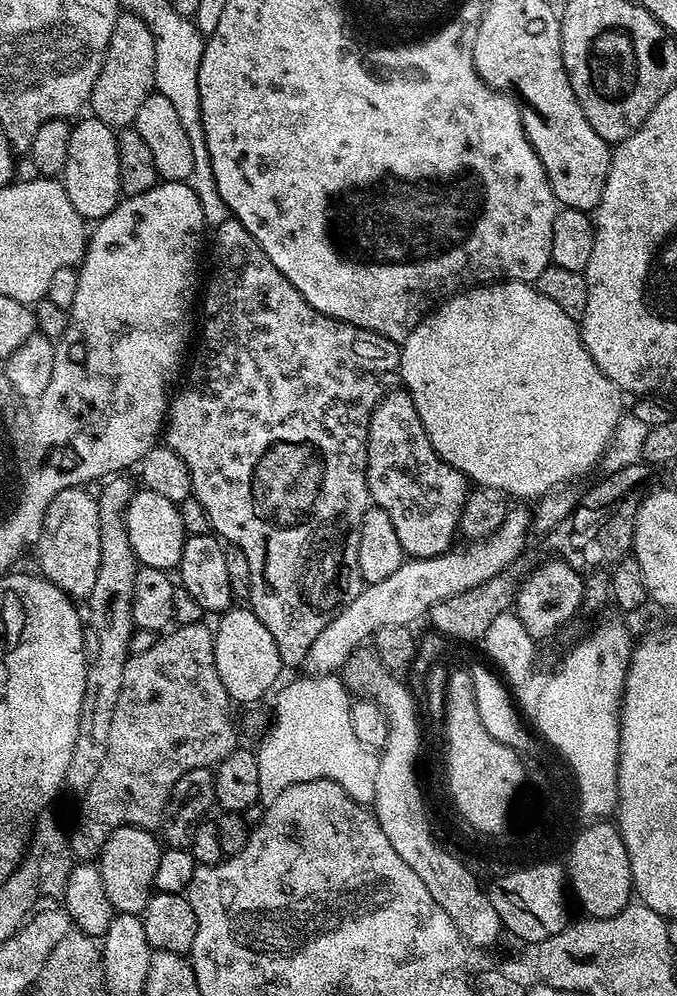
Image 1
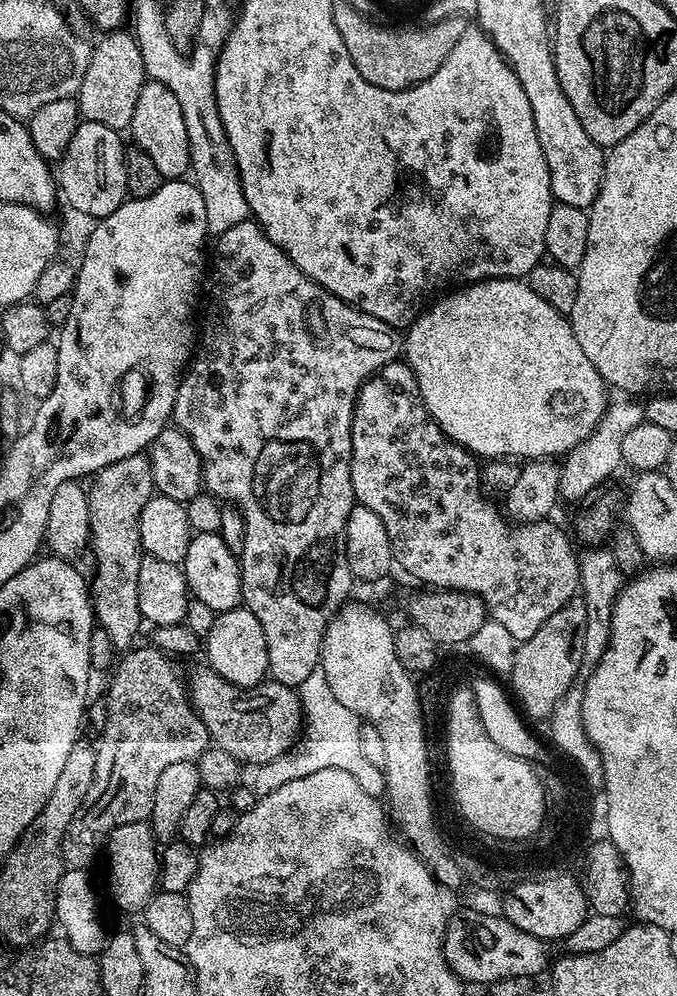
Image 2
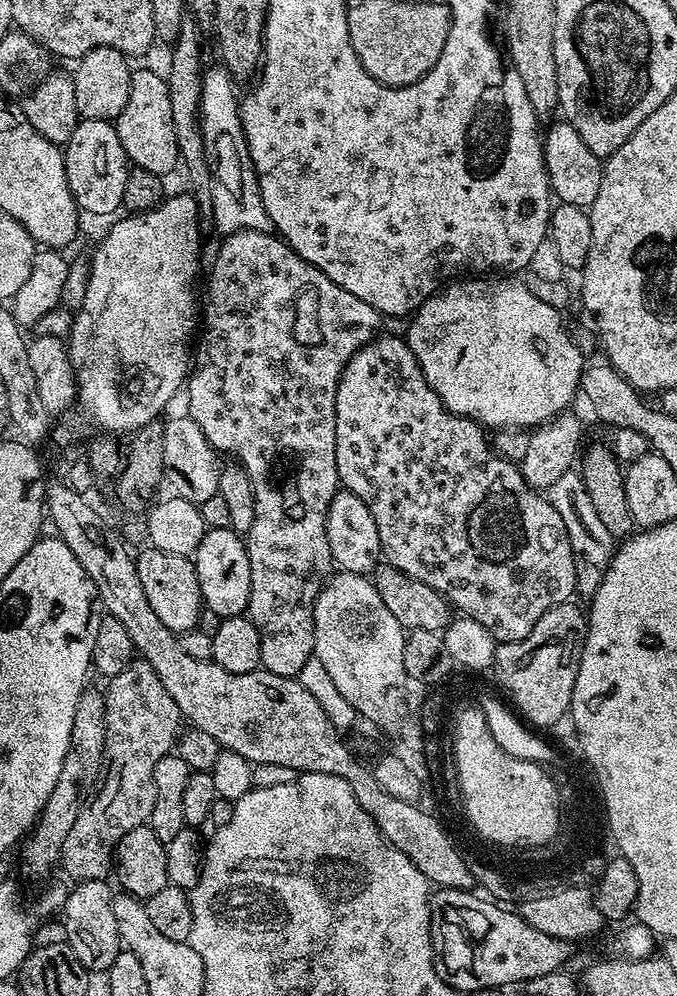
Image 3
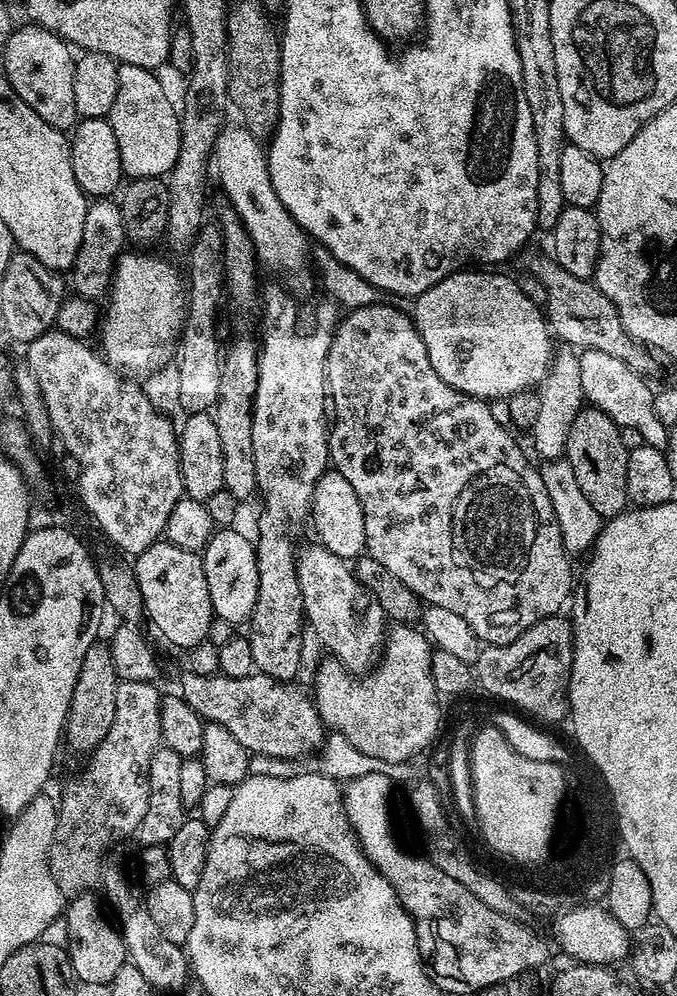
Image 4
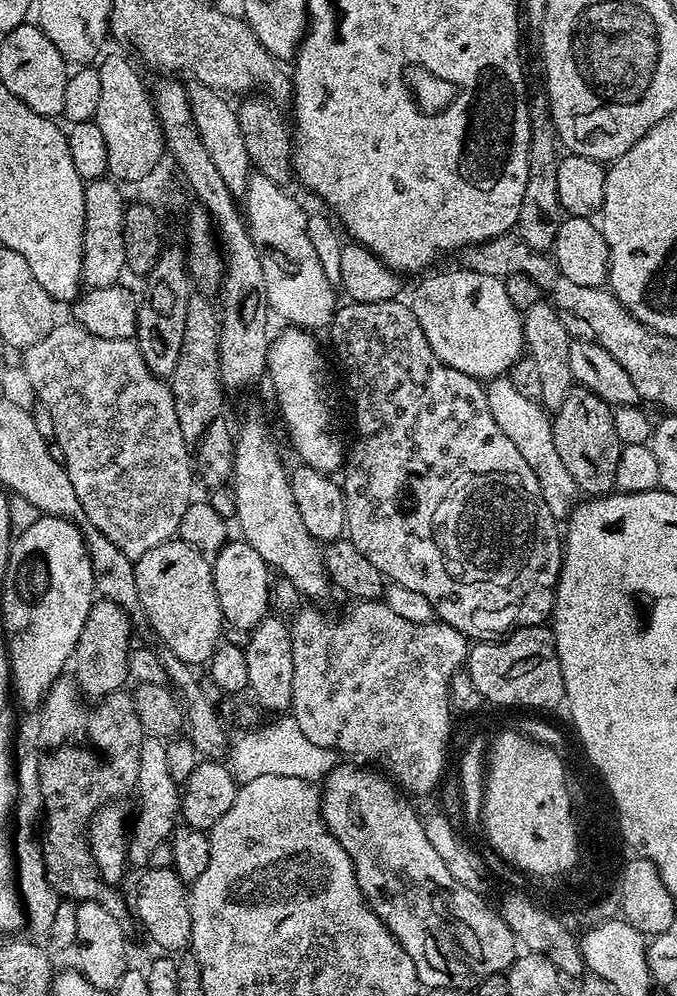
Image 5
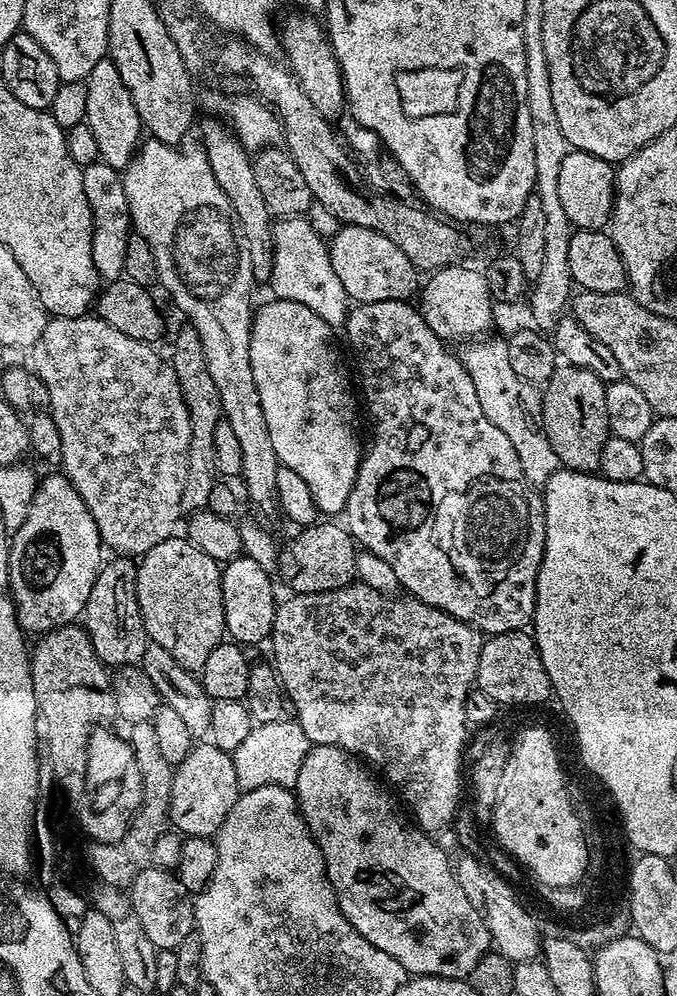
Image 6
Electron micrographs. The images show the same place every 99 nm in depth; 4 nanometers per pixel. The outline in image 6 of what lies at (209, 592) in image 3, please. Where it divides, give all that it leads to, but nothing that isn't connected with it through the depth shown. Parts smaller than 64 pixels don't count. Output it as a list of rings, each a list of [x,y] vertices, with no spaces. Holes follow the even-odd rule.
[[[241,554],[223,565],[220,581],[225,633],[241,646],[263,645],[271,637],[276,617],[278,595],[272,589],[273,577],[268,576],[266,570],[254,562],[254,558]]]

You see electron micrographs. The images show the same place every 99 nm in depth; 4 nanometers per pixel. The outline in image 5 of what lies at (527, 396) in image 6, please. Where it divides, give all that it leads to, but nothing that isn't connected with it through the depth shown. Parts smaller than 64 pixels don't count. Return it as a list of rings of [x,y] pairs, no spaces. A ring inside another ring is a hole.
[[[493,378],[487,381],[486,391],[494,422],[498,422],[502,434],[506,434],[506,438],[514,442],[518,454],[526,458],[530,470],[534,470],[534,478],[538,478],[542,498],[546,498],[546,506],[550,506],[550,514],[554,514],[556,521],[563,521],[573,511],[578,489],[574,478],[570,478],[570,470],[566,470],[566,465],[563,464],[558,449],[554,446],[552,416],[539,400],[531,400],[518,394],[514,382],[509,378]]]

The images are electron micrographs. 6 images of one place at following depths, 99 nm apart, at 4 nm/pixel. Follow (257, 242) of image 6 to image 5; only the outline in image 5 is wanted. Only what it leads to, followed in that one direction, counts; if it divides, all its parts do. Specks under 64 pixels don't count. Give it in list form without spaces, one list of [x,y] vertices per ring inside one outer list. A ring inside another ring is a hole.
[[[187,77],[183,83],[187,100],[191,102],[191,116],[195,122],[202,144],[212,159],[222,182],[234,196],[243,195],[252,176],[252,167],[246,151],[246,142],[243,141],[242,128],[238,123],[236,108],[229,104],[227,97],[219,91],[206,87],[197,79]]]

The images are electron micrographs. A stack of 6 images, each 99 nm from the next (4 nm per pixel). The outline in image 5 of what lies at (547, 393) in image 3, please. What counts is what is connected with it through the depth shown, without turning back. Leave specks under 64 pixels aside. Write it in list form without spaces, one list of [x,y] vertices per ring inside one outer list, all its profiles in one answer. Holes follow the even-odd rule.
[[[433,271],[428,274],[433,276],[423,277],[425,280],[410,299],[414,318],[418,318],[430,350],[446,366],[462,370],[462,374],[470,374],[481,382],[503,377],[526,352],[521,309],[510,302],[501,277],[455,271]]]

